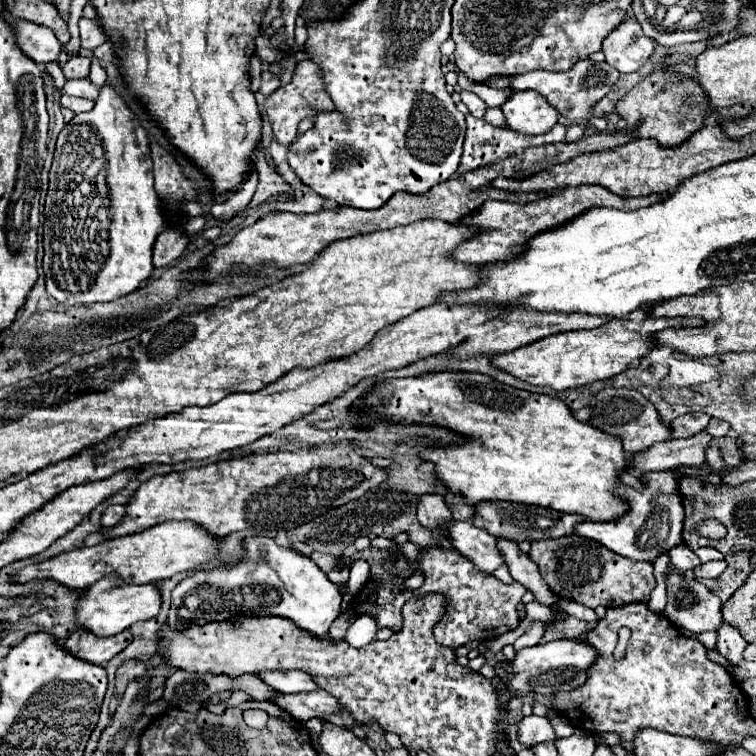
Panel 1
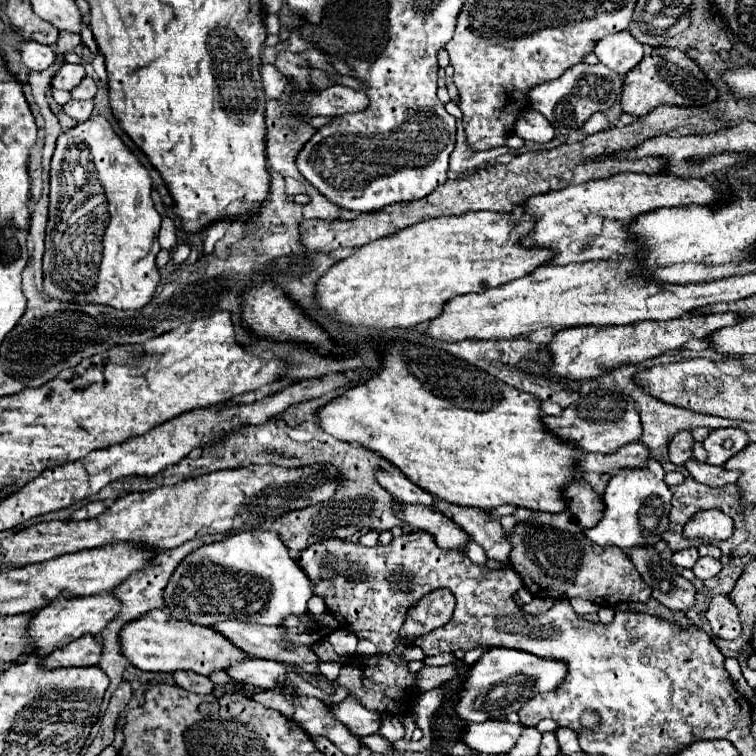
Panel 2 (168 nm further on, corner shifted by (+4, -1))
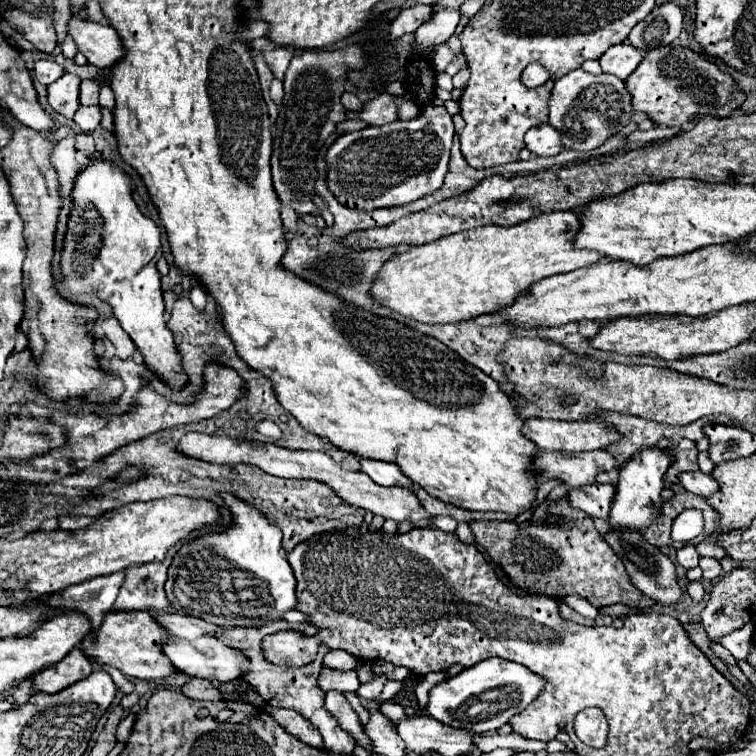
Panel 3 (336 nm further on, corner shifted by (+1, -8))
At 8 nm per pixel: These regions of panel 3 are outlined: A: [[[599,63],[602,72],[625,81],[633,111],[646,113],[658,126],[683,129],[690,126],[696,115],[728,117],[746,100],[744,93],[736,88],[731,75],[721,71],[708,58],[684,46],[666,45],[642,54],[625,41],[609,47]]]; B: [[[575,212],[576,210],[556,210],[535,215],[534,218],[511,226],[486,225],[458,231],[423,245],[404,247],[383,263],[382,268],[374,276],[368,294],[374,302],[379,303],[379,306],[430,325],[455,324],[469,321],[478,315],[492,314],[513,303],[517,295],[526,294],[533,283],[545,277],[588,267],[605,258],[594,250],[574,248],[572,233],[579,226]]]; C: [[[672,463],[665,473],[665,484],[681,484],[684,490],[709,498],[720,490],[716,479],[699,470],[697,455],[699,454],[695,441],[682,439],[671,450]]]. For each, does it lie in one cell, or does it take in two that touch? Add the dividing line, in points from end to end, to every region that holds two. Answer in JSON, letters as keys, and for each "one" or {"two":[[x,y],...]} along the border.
{"A":{"two":[[644,54],[636,67],[625,80]]},"B":"one","C":{"two":[[698,470],[685,470],[682,472],[678,477],[679,483]]}}

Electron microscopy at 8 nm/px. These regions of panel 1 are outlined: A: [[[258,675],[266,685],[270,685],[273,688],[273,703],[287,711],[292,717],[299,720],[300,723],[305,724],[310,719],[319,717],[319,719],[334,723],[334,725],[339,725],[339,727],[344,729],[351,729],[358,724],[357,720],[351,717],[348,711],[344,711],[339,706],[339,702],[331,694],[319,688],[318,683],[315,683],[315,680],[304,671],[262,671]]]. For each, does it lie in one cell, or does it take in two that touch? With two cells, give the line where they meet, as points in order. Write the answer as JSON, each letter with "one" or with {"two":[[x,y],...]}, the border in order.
{"A":{"two":[[320,688],[295,693],[274,690]]}}

